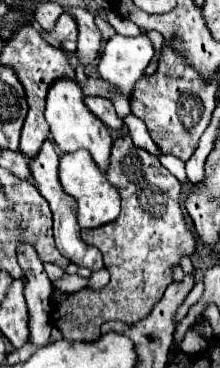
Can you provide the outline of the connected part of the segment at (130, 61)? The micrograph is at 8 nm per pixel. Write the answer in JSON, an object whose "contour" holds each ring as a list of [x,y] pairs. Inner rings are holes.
{"contour":[[[114,34],[100,52],[98,74],[120,94],[132,96],[134,84],[142,78],[152,56],[154,48],[144,34],[136,38]]]}

